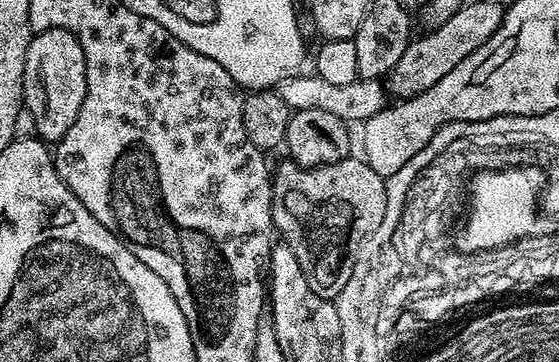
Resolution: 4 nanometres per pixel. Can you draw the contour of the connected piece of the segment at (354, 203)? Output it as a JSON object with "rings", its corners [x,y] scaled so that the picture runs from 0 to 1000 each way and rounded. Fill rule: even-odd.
{"rings":[[[642,431],[637,434],[615,434],[610,445],[597,448],[596,456],[565,456],[560,467],[542,467],[530,445],[508,445],[496,467],[492,459],[487,478],[487,619],[492,641],[497,646],[499,663],[512,671],[519,682],[519,693],[526,693],[526,704],[533,713],[533,738],[540,738],[540,749],[547,760],[547,782],[555,782],[555,804],[562,804],[562,815],[581,826],[599,826],[619,793],[619,782],[626,773],[626,754],[633,749],[640,682],[651,669],[655,649],[667,644],[683,613],[683,594],[691,580],[691,494],[683,483],[676,483],[676,472],[664,467],[657,445]]]}

